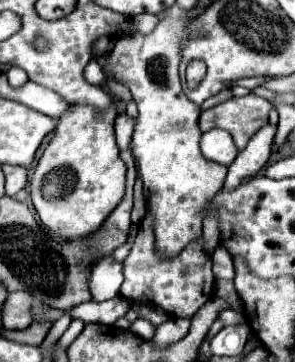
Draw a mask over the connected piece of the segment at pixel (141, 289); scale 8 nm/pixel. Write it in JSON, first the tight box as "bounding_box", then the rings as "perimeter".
{"bounding_box":[120,216,214,318],"perimeter":[[[146,216],[140,224],[140,232],[132,244],[128,258],[122,262],[124,270],[124,284],[120,294],[130,300],[146,298],[160,306],[172,318],[192,318],[200,306],[204,306],[214,292],[214,276],[210,256],[204,252],[202,238],[192,242],[184,248],[176,258],[162,260],[154,250],[154,232],[152,232],[152,218]]]}

